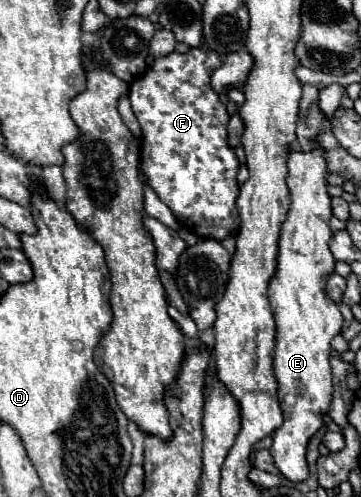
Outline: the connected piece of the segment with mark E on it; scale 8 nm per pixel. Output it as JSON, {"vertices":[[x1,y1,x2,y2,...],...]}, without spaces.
{"vertices":[[314,139,316,147,312,151,298,151,290,149,288,153,288,189,290,189,290,209,286,215,286,221,282,223,280,241,278,241,278,267,274,277,270,279,268,287,268,299,276,317,276,349,274,349,274,373,278,379,278,399,284,415,282,427,274,431,270,453,276,461,276,467,280,473,290,481,304,481,308,477,308,465,306,465,306,445,310,437,322,427,322,417,330,409,332,401,332,367,330,367,330,341,342,331,342,313,338,305,328,297,326,281,334,273,334,257,328,249,328,243,332,239,330,229,330,195,328,195,328,165,326,165,326,149,320,145,318,139]]}

